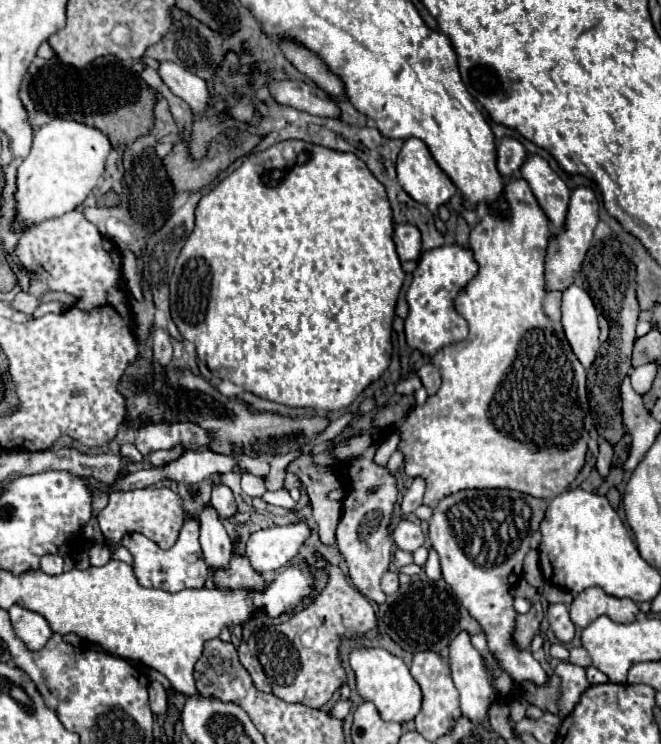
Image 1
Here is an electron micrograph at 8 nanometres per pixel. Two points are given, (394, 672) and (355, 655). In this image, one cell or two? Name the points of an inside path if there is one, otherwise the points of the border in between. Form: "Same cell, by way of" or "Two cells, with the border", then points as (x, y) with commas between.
Same cell, by way of (376, 670)

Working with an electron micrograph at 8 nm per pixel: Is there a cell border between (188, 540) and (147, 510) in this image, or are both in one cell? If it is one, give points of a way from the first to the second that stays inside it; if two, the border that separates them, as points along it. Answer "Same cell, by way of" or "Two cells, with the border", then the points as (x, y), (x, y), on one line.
Two cells, with the border (168, 550), (172, 548), (172, 546), (174, 546), (176, 540), (178, 539), (180, 530), (183, 528), (182, 524), (185, 520), (185, 514)

